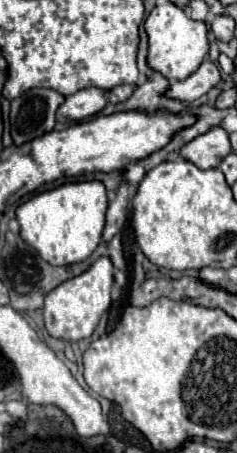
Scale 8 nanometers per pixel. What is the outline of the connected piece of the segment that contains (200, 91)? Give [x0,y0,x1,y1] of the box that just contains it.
[165,59,221,103]

